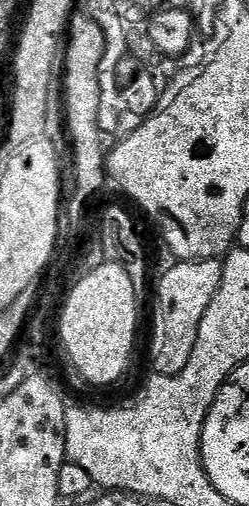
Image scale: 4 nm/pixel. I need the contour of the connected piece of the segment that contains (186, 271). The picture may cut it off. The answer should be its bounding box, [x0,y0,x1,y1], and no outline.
[151,261,223,377]

